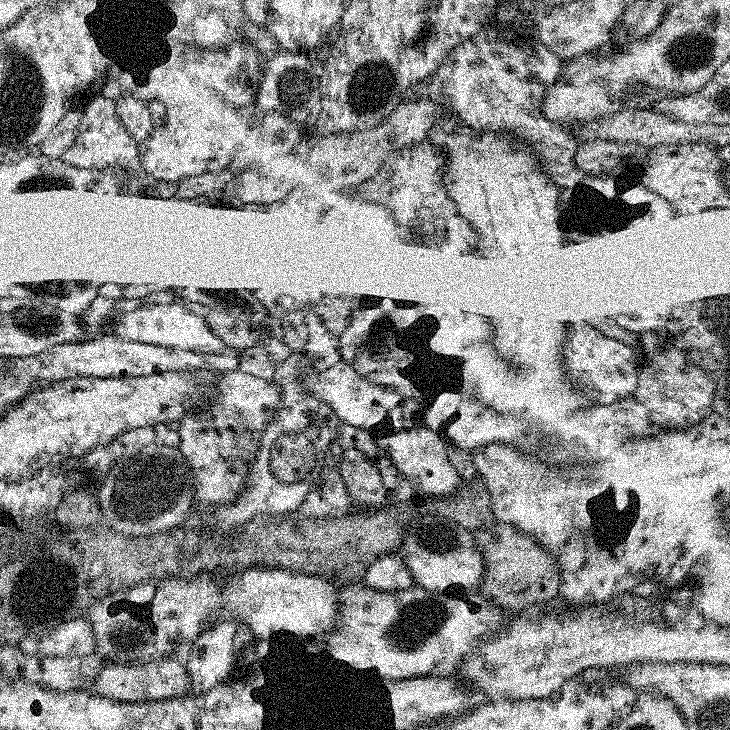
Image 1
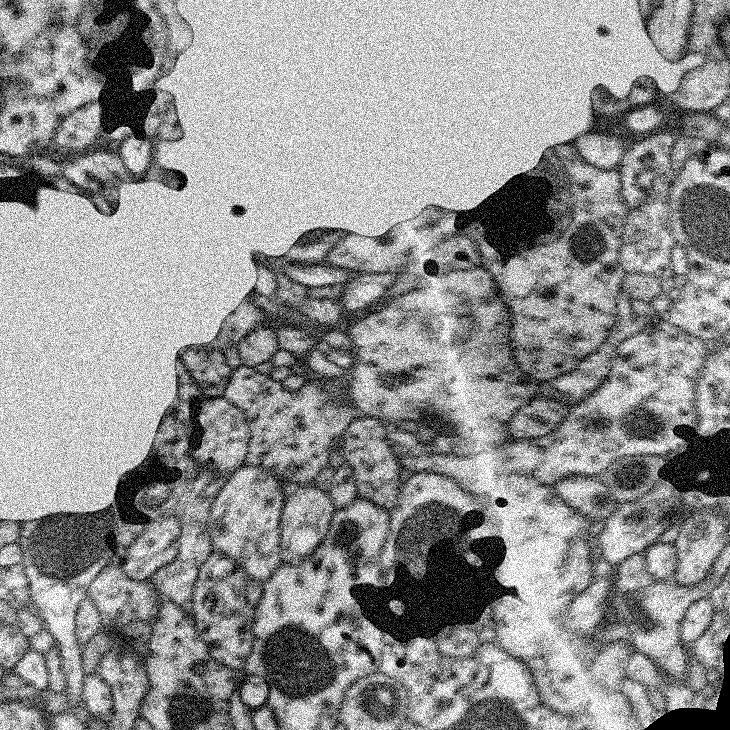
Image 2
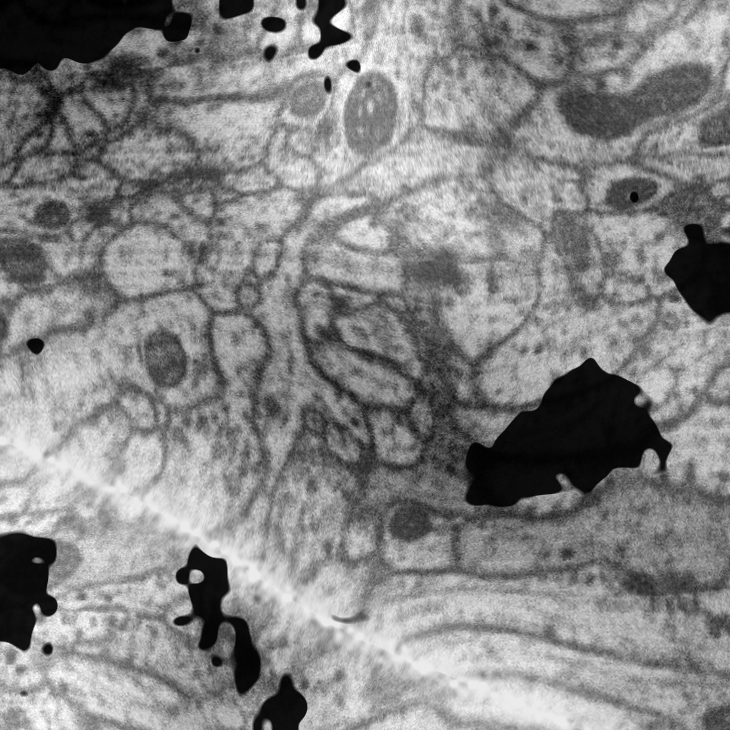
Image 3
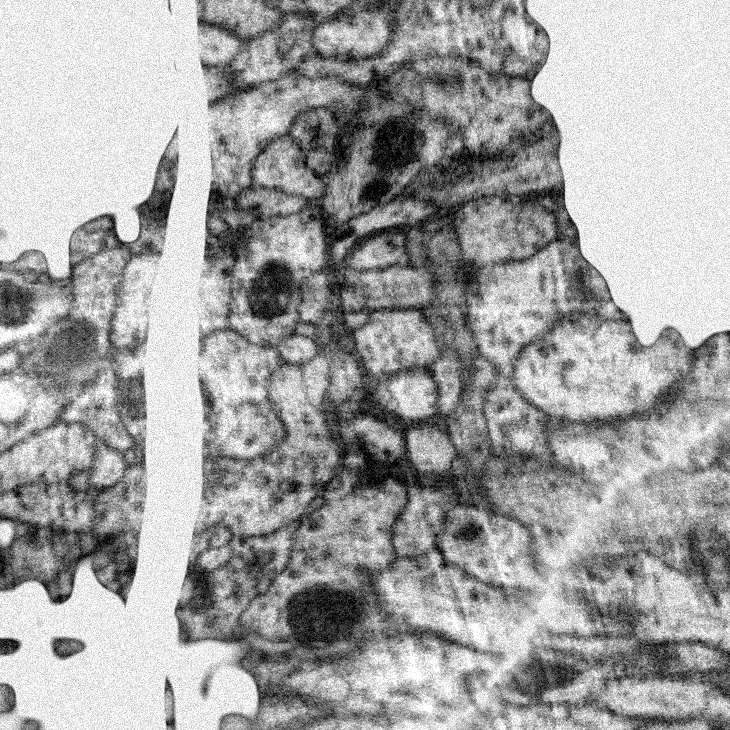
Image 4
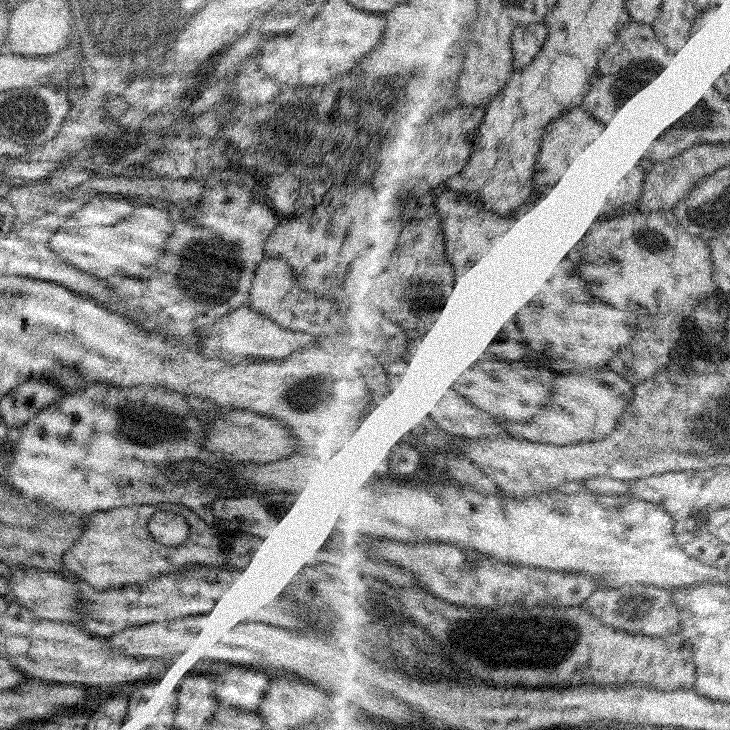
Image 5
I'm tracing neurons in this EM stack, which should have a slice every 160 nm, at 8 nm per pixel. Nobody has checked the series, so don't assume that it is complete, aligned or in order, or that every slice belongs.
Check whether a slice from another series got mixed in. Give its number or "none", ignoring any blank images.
2

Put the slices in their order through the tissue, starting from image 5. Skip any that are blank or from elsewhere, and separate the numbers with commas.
5, 4, 3, 1

